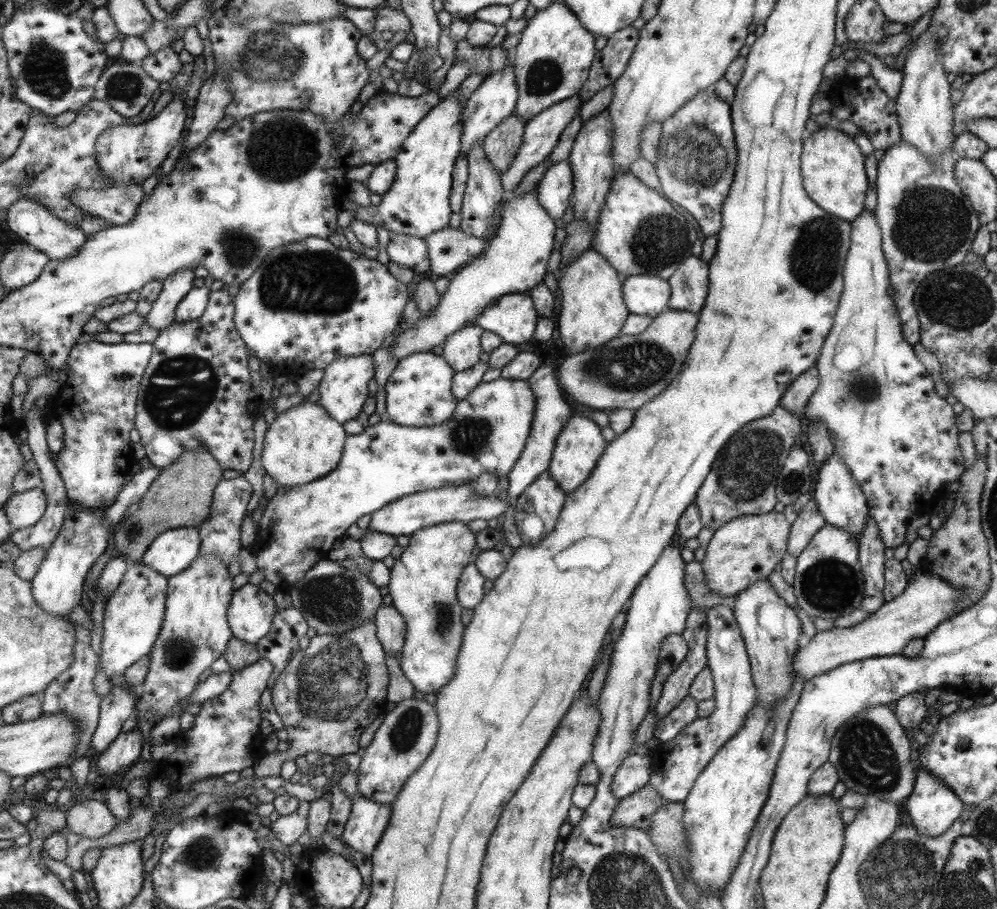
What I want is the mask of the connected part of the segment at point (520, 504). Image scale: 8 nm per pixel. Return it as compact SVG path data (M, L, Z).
M548 472L541 473L538 479L519 496L514 503L514 519L518 524L518 531L520 526L524 524L524 519L528 516L538 516L544 524L544 531L540 534L540 540L546 539L550 533L554 533L556 524L559 523L559 516L562 514L564 503L567 502L567 493L551 479Z

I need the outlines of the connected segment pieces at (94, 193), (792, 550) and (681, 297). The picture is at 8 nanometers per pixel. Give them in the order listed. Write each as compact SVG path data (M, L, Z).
M139 184L118 186L110 189L78 189L70 195L80 208L107 218L113 226L124 226L133 220L142 199L143 189Z
M812 498L805 504L798 514L794 523L791 523L790 542L787 544L787 552L792 556L798 556L806 550L808 543L825 526L826 519L818 508L816 501Z
M692 255L684 260L667 281L671 287L669 309L697 314L703 310L709 293L708 264L700 256Z

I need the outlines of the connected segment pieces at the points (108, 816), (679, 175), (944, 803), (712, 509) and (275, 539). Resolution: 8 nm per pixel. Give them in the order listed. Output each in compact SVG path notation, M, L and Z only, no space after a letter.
M89 798L85 803L76 804L70 809L68 815L68 827L88 838L108 836L121 823L104 798L96 800Z
M714 91L701 92L693 100L689 100L680 111L663 122L661 143L659 146L659 162L656 164L660 179L661 192L668 200L672 200L685 210L687 214L699 221L700 232L704 238L716 236L723 228L723 204L731 192L735 180L738 149L735 145L734 121L731 117L732 107L718 98Z
M921 770L916 780L915 791L904 802L905 814L910 816L910 824L919 832L920 836L934 838L940 836L951 827L951 824L960 818L964 803L950 790L937 776Z
M780 405L771 416L749 423L727 440L694 500L704 528L716 532L724 524L748 512L769 513L776 506L776 474L783 470L788 456L791 455L794 440L802 433L803 426L803 418L794 417Z
M500 377L488 384L480 382L472 394L459 401L451 420L440 426L414 428L394 424L384 418L362 434L348 435L344 443L343 459L335 471L307 485L293 488L280 486L275 496L268 500L257 526L259 540L252 546L257 570L260 570L266 582L272 582L278 589L288 591L324 558L324 554L332 550L334 540L344 536L346 528L361 516L379 511L403 496L443 486L460 486L477 479L482 473L498 477L508 475L523 455L527 440L531 437L535 414L536 394L532 393L530 383L527 380Z

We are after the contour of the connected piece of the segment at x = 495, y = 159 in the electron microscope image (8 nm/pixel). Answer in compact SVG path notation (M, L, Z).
M515 114L507 116L483 140L482 148L492 168L506 172L522 146L524 124Z

